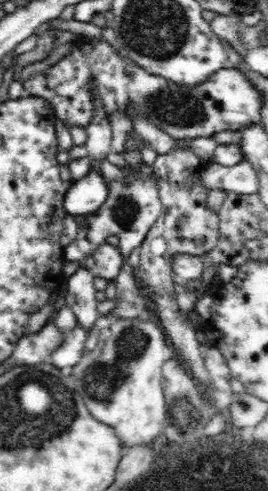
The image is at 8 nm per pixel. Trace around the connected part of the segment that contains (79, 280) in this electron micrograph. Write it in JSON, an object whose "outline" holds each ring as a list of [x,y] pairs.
{"outline":[[[79,266],[75,272],[67,279],[66,284],[68,287],[68,295],[63,300],[65,305],[74,313],[74,316],[77,318],[77,321],[81,326],[83,326],[88,332],[91,330],[91,326],[95,324],[95,320],[99,317],[97,313],[97,304],[98,301],[95,299],[95,282],[96,276],[89,271],[86,267]]]}

